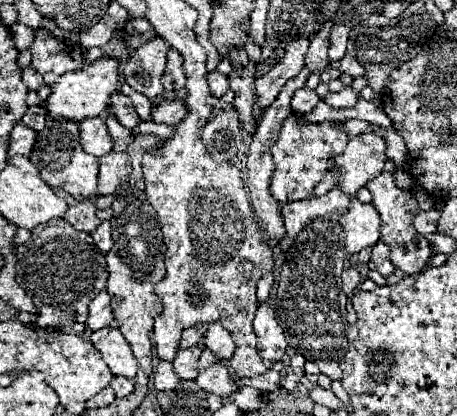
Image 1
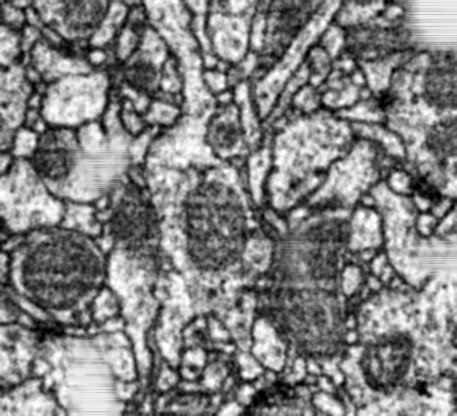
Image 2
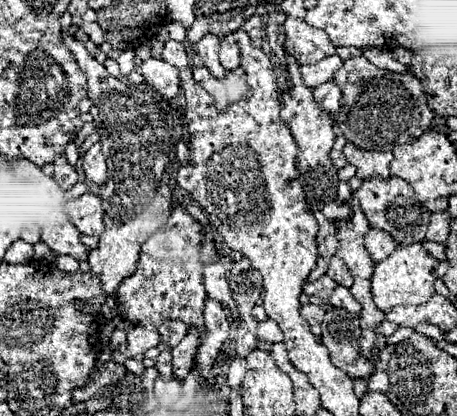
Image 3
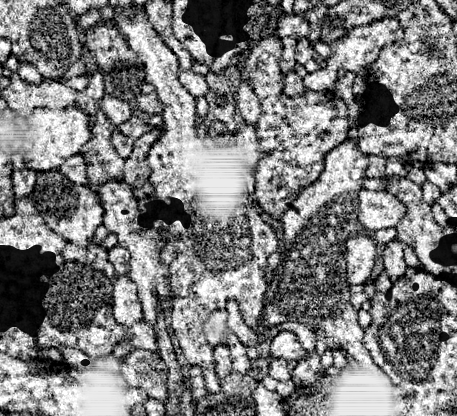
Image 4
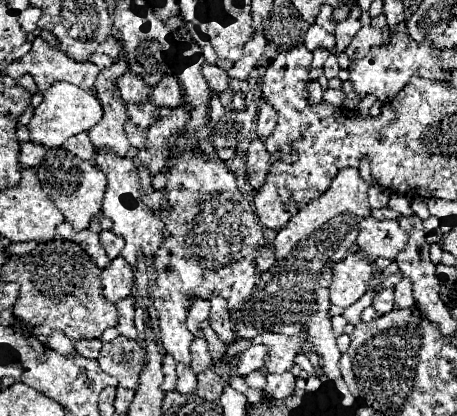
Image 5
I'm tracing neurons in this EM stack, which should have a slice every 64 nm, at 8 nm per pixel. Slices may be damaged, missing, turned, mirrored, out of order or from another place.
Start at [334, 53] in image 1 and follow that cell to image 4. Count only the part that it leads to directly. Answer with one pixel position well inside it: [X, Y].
[293, 26]

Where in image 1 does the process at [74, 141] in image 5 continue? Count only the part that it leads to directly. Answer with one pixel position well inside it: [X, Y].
[96, 140]

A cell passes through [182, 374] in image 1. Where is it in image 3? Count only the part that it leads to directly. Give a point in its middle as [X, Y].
[229, 57]

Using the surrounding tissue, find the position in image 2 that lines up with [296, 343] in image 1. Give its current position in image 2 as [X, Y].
[296, 343]

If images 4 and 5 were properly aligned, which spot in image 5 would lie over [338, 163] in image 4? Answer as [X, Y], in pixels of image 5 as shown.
[344, 182]

